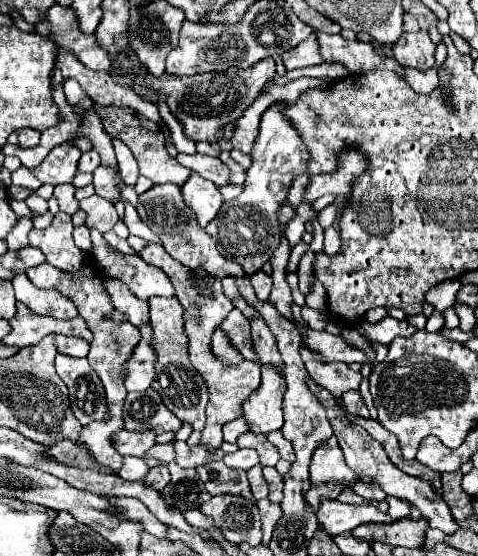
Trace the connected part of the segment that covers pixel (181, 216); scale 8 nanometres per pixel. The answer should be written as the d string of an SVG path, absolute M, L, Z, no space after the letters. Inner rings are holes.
M164 183L164 185L154 185L152 189L148 189L146 193L142 193L138 197L138 213L142 217L142 221L162 239L162 247L182 265L186 265L188 269L204 269L208 275L216 277L216 279L224 279L224 277L244 277L244 271L238 263L224 259L218 249L216 243L212 241L212 237L198 227L194 213L184 205L180 187L172 185L172 183Z

